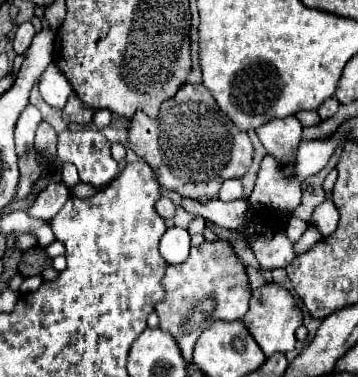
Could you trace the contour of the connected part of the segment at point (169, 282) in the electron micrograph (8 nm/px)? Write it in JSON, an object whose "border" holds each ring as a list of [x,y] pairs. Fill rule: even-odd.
{"border":[[[203,242],[199,248],[191,248],[189,258],[183,264],[169,266],[165,272],[167,296],[155,306],[161,320],[159,328],[177,338],[185,360],[191,360],[193,346],[201,332],[215,320],[241,320],[249,310],[251,286],[243,264],[235,256],[229,242]]]}

